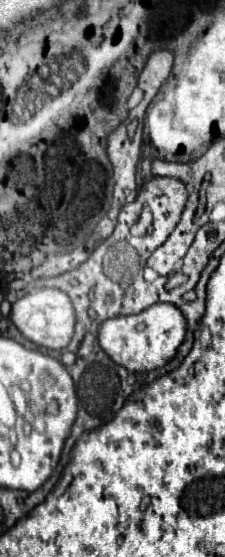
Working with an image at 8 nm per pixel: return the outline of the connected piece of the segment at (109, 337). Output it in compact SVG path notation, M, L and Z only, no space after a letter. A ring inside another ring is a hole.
M156 303L138 315L108 319L100 325L98 341L110 359L128 371L154 371L174 359L186 339L186 317L172 303Z

